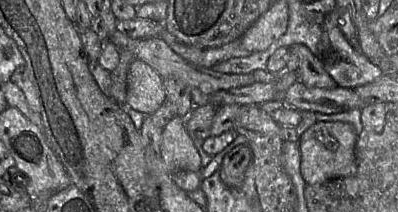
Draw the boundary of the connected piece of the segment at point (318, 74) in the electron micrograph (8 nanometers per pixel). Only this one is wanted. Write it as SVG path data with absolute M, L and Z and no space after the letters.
M294 44L288 48L299 58L297 73L299 80L308 88L335 88L337 83L325 70L322 61L303 44Z

